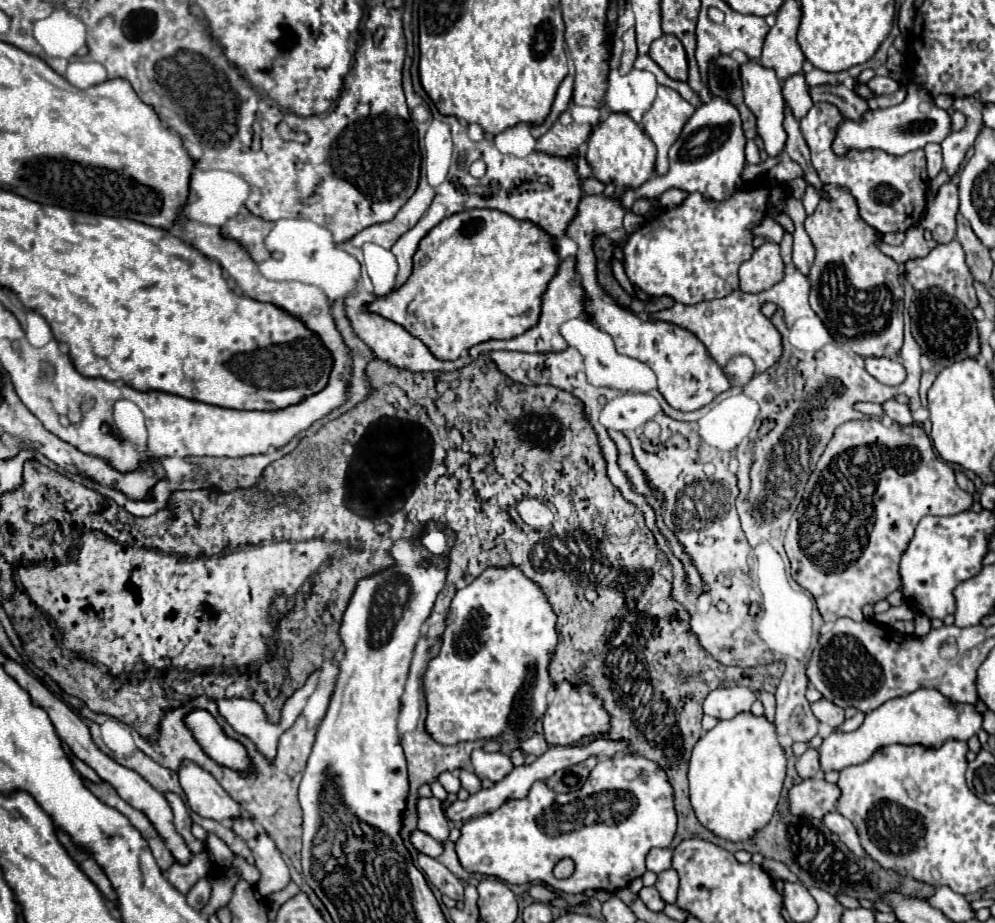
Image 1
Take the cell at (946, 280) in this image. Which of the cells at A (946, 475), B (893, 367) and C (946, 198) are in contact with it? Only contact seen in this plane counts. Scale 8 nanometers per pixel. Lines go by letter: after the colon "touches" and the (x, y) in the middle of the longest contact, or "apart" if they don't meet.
A: apart
B: apart
C: touches (945, 243)

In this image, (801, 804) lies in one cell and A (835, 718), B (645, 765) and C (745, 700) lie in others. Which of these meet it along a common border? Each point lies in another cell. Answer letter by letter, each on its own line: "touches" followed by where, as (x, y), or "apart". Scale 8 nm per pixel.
A: apart
B: apart
C: apart

